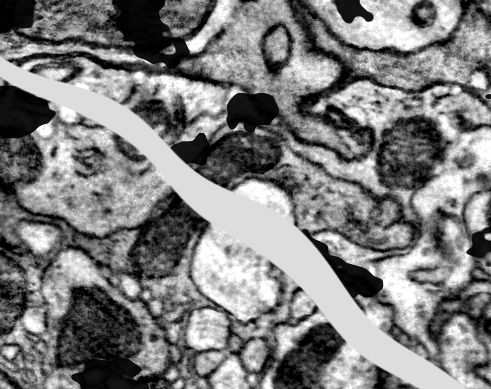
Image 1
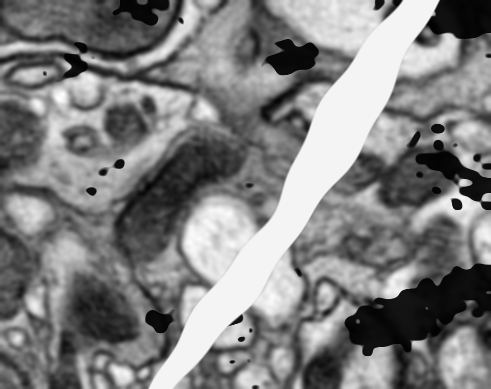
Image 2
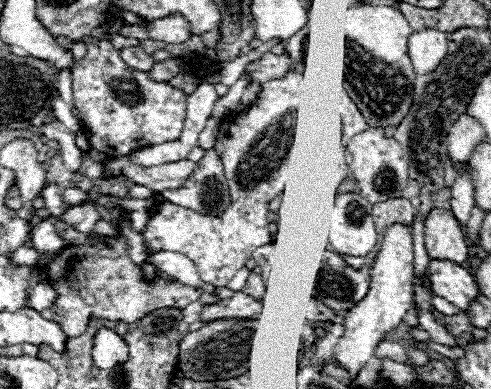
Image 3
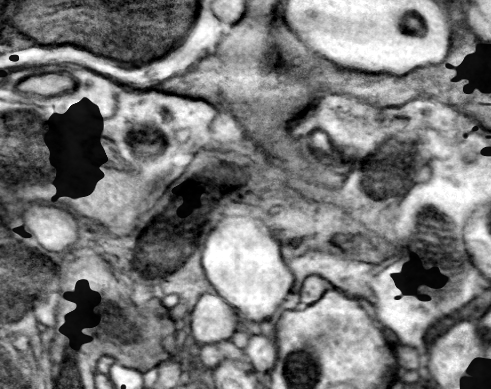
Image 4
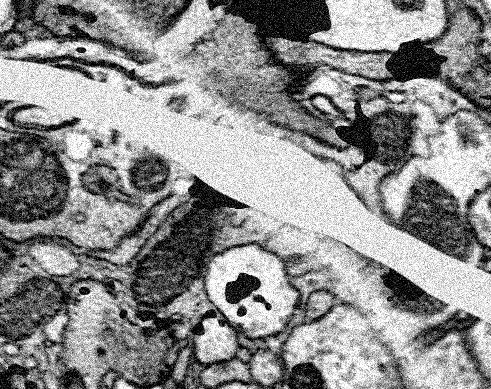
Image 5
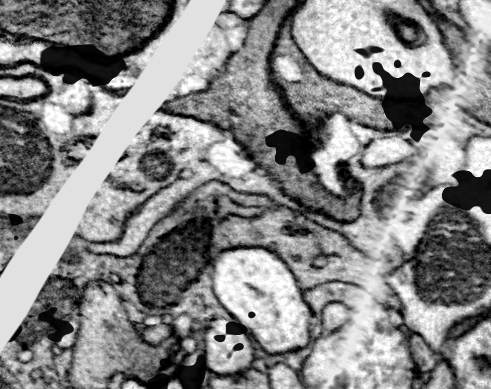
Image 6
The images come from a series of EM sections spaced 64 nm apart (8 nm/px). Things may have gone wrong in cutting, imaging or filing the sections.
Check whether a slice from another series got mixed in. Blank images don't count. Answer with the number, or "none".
3

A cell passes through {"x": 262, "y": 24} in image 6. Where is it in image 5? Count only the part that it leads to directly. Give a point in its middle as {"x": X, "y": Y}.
{"x": 235, "y": 63}

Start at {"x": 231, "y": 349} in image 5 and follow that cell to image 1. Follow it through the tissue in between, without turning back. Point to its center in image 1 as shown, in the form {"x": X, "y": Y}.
{"x": 208, "y": 330}

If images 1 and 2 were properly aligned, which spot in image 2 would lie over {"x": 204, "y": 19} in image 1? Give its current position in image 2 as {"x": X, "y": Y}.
{"x": 171, "y": 29}

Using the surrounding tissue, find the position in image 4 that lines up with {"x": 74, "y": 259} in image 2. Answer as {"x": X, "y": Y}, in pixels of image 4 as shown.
{"x": 92, "y": 269}

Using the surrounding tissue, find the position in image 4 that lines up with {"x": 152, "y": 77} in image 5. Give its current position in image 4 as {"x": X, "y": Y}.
{"x": 137, "y": 84}

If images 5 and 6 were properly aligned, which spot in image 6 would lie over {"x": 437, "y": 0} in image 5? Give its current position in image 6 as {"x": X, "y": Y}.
{"x": 442, "y": 40}

